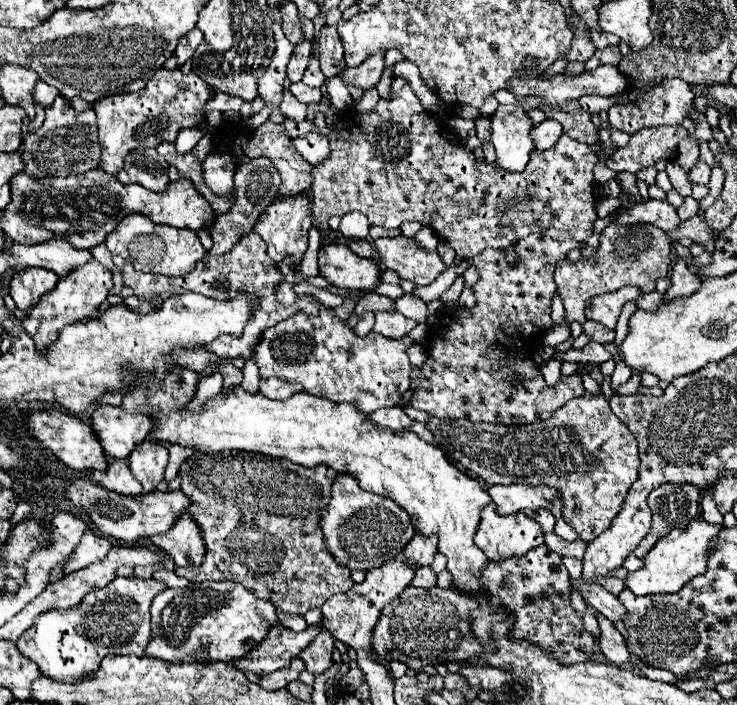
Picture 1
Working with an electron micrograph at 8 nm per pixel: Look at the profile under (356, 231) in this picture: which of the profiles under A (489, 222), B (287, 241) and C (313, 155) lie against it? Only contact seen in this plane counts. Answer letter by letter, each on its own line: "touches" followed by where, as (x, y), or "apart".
A: touches (360, 213)
B: apart
C: apart

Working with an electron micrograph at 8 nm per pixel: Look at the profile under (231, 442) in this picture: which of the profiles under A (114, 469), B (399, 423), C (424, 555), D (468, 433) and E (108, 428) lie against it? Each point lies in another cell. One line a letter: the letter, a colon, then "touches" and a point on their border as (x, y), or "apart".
A: apart
B: touches (382, 426)
C: touches (429, 535)
D: touches (458, 465)
E: touches (156, 423)

